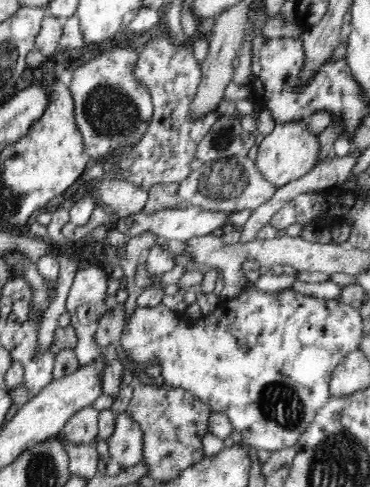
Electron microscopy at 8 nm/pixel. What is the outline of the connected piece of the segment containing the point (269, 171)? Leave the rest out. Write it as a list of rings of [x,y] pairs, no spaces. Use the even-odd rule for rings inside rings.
[[[305,120],[277,123],[272,132],[258,142],[255,165],[259,173],[276,189],[308,174],[318,164],[318,138],[305,127]]]

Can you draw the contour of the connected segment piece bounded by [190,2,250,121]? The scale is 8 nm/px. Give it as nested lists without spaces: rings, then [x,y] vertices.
[[[240,2],[236,6],[225,8],[214,19],[208,53],[201,63],[202,82],[198,87],[194,100],[190,104],[190,119],[192,121],[203,117],[206,113],[213,112],[223,99],[226,86],[230,84],[233,76],[232,62],[234,62],[234,58],[236,58],[245,37],[249,7],[249,2]]]

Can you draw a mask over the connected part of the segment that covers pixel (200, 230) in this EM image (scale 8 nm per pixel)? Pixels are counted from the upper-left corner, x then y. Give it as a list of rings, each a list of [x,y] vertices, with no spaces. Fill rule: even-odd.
[[[177,207],[160,210],[160,212],[154,212],[154,214],[141,211],[128,217],[120,217],[116,230],[122,232],[128,239],[150,232],[150,234],[155,234],[161,239],[186,242],[192,238],[198,238],[198,236],[216,234],[217,231],[221,233],[228,228],[228,218],[230,218],[230,213],[225,211],[208,211],[200,207],[189,207],[184,210]]]

